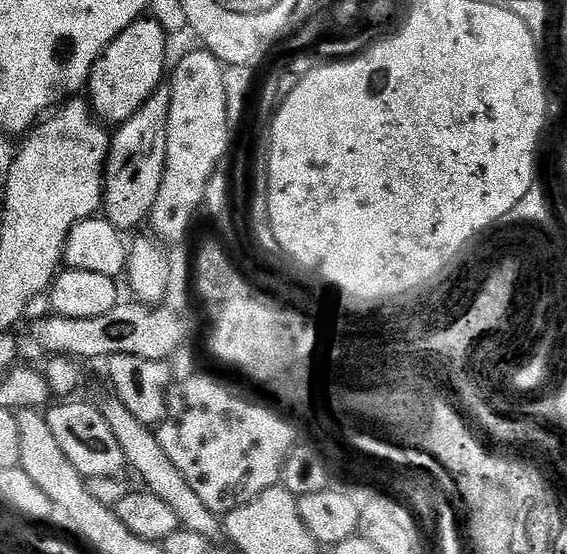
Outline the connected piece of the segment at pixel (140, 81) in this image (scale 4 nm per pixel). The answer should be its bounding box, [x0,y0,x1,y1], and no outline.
[87,16,167,124]

